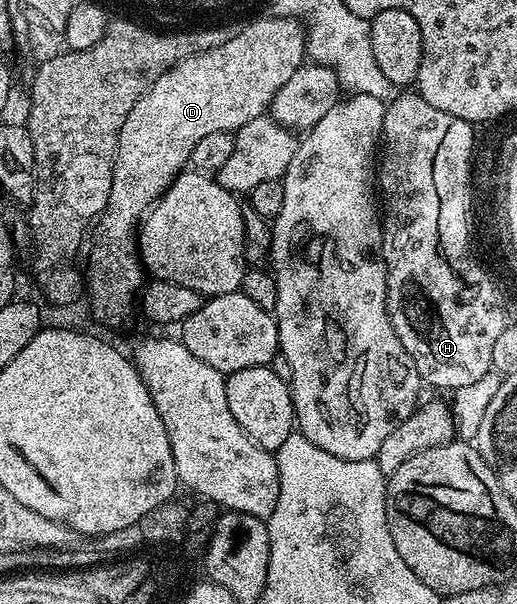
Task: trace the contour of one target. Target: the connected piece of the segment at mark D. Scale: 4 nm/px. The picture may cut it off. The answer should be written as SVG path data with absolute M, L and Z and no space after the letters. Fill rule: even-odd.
M269 17L270 19L258 19L255 23L250 23L247 27L238 27L231 39L224 41L224 45L216 45L216 49L208 49L204 53L196 53L192 57L188 57L184 61L177 63L172 69L168 69L162 76L153 83L149 89L140 97L140 101L136 101L136 105L132 105L132 113L128 113L128 117L124 121L124 125L118 134L118 149L114 156L114 176L112 177L112 185L108 193L108 205L102 210L96 222L92 227L92 235L94 231L94 244L90 247L90 275L88 271L88 299L90 295L90 307L94 310L94 315L98 319L103 319L106 323L118 323L130 311L130 306L134 303L134 294L141 292L144 287L144 267L142 264L142 256L138 251L138 228L151 206L158 202L161 197L170 188L171 181L178 175L181 175L184 168L189 164L192 149L196 149L196 141L200 141L200 137L205 137L207 133L216 133L217 131L232 131L237 133L244 125L248 125L248 121L252 121L252 117L260 117L267 114L270 109L270 103L276 97L276 93L280 89L280 85L284 85L288 81L288 77L292 77L292 73L296 73L298 67L303 66L304 60L307 58L306 53L306 32L303 24L296 19L288 19L285 17Z

